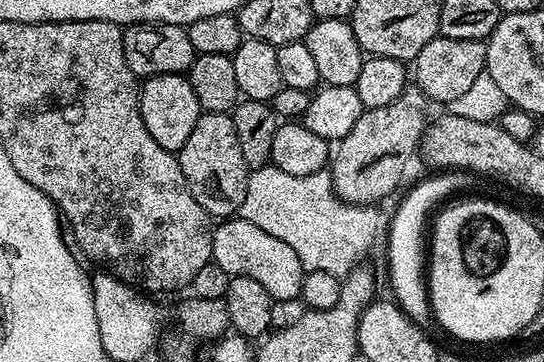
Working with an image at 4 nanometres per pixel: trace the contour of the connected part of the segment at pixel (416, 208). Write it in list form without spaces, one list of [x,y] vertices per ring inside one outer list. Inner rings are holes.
[[[445,169],[440,173],[433,173],[430,179],[415,184],[406,193],[405,200],[398,205],[397,212],[393,215],[393,224],[389,227],[389,279],[393,282],[392,298],[397,306],[418,325],[425,325],[425,322],[431,319],[427,279],[423,274],[421,234],[424,231],[426,234],[427,224],[434,212],[446,201],[454,198],[452,195],[461,187],[460,179],[463,179],[462,172]]]

